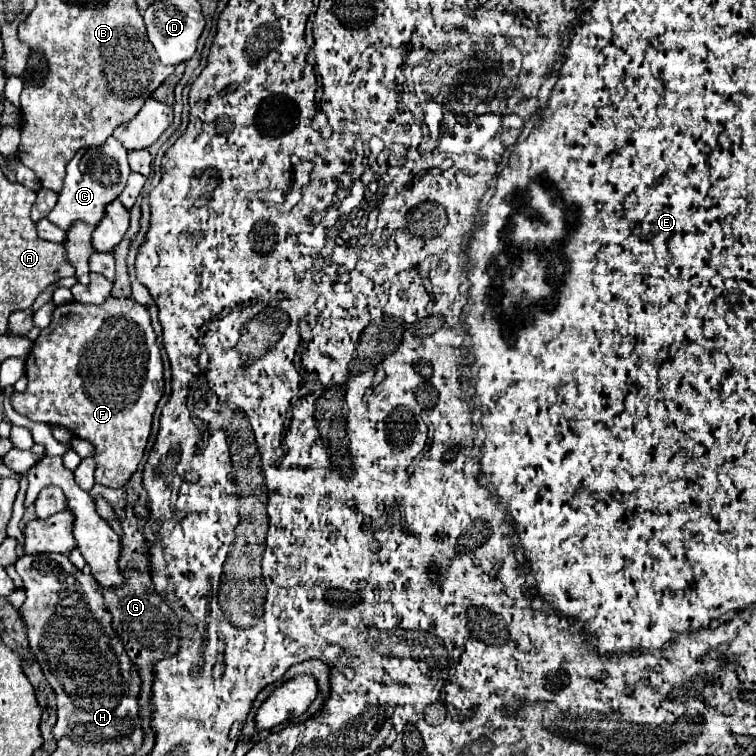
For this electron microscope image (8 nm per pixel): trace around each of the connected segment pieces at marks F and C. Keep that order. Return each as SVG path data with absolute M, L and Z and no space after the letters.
M107 298L105 304L101 306L91 306L91 304L79 304L79 302L69 302L63 306L57 306L53 312L53 320L47 328L41 330L39 338L35 340L31 354L25 358L25 370L27 370L27 388L25 392L21 392L19 396L11 396L11 406L15 412L19 412L21 416L27 416L33 422L45 422L45 424L55 424L55 426L65 426L73 436L89 440L95 446L95 462L97 462L97 470L95 470L95 482L103 484L107 488L121 488L129 482L129 478L137 472L137 466L143 458L147 440L151 436L151 422L153 422L153 414L157 408L157 402L161 400L163 392L165 392L165 382L163 382L163 362L161 362L161 354L157 348L157 340L155 340L155 332L151 328L151 320L149 320L149 312L145 306L137 304L131 298Z
M113 136L107 138L101 146L95 148L83 148L79 150L73 160L67 164L67 176L63 190L59 194L57 206L49 212L49 222L59 226L67 232L77 220L83 220L87 224L99 224L105 216L107 204L119 198L123 188L127 186L127 178L131 174L129 160L127 160L127 148L123 148Z

